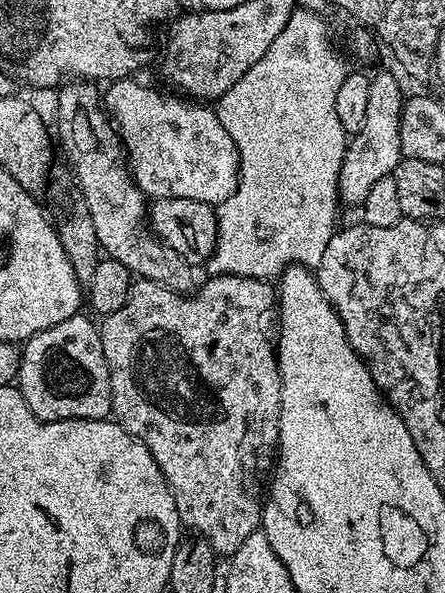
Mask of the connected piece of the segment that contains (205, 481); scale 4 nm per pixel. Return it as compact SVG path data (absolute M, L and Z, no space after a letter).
M214 276L204 281L197 287L196 291L191 294L181 294L174 290L166 290L162 286L158 286L154 282L140 278L135 281L128 289L128 297L122 306L122 310L114 310L114 314L103 317L99 321L98 327L100 337L102 338L102 350L106 354L106 366L110 370L110 390L112 391L112 416L117 424L121 424L134 438L138 438L138 442L142 442L142 446L146 446L146 450L150 450L150 454L154 458L154 462L158 464L158 470L166 485L167 491L170 493L170 501L176 507L176 519L181 525L184 524L189 528L189 533L195 534L197 537L203 538L210 547L218 554L231 554L238 550L238 546L242 546L242 542L246 542L246 538L250 538L250 534L257 531L262 524L262 497L266 492L266 481L269 479L270 473L274 468L274 461L278 455L278 445L280 442L280 368L276 364L276 350L274 340L268 337L268 323L273 323L274 309L278 304L278 296L274 291L273 285L268 280L255 280L254 278L246 278L245 276Z

